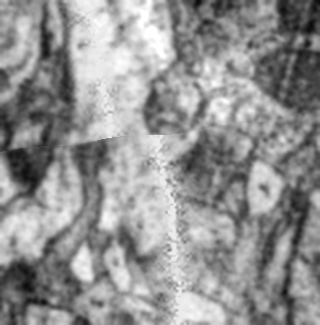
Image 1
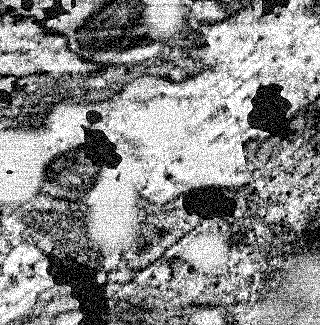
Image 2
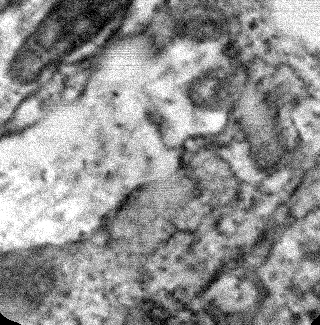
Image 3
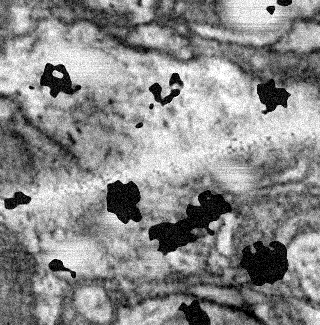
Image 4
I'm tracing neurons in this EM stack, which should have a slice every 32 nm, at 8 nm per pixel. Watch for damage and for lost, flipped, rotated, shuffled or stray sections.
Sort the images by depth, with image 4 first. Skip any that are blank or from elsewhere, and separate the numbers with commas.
4, 2, 3, 1

